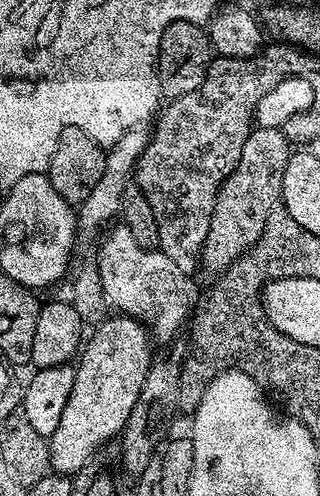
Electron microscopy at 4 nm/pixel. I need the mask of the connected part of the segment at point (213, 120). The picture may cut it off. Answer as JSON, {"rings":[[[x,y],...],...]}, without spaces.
{"rings":[[[261,51],[257,53],[255,57],[217,56],[215,60],[213,60],[211,67],[206,71],[206,79],[202,79],[202,83],[197,89],[167,102],[168,106],[165,107],[160,118],[157,119],[156,130],[151,130],[148,145],[142,151],[140,162],[136,165],[134,181],[140,185],[141,191],[146,195],[147,202],[150,203],[151,210],[154,211],[154,218],[158,227],[158,239],[160,240],[159,250],[161,253],[166,254],[186,275],[192,275],[192,272],[198,269],[200,265],[200,252],[206,243],[206,231],[210,231],[210,215],[214,211],[216,196],[222,187],[222,183],[234,171],[238,159],[242,159],[242,147],[246,147],[246,139],[254,128],[256,108],[260,105],[260,101],[264,97],[269,97],[269,95],[272,94],[274,87],[278,87],[278,83],[285,81],[293,72],[292,65],[286,58],[267,57],[266,53],[267,52]]]}

